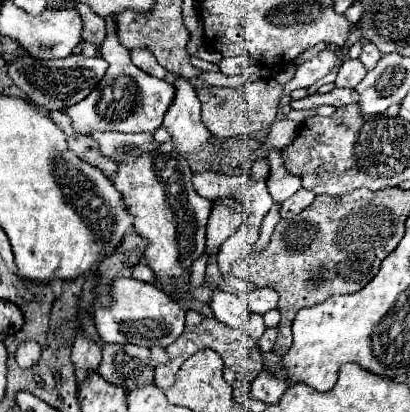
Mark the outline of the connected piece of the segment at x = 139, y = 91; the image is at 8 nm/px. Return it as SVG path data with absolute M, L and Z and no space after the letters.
M105 16L107 34L101 44L101 56L109 62L109 70L101 84L79 104L63 110L71 118L71 126L77 134L89 136L95 130L117 130L117 132L155 132L163 114L173 100L173 88L167 80L153 80L153 76L141 72L131 62L131 52L119 42L119 30L113 16Z

